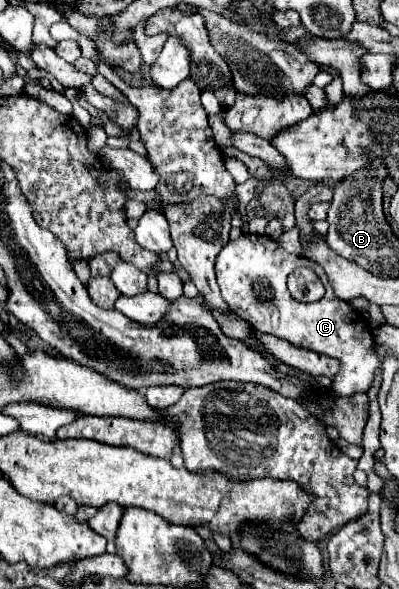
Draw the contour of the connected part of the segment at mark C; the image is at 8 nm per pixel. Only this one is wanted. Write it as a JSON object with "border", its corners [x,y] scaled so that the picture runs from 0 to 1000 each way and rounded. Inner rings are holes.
{"border":[[[607,397],[596,407],[576,407],[541,438],[541,472],[556,492],[561,513],[586,533],[617,543],[637,560],[717,577],[747,591],[767,591],[812,604],[847,608],[852,628],[832,642],[832,659],[857,672],[917,666],[932,652],[937,628],[952,621],[937,594],[937,570],[902,537],[872,513],[847,509],[817,462],[787,441],[717,428],[692,407],[657,397]],[[747,455],[782,455],[817,489],[817,503],[797,513],[742,513],[722,489],[717,469]],[[907,547],[907,577],[897,574],[897,550]]]}

